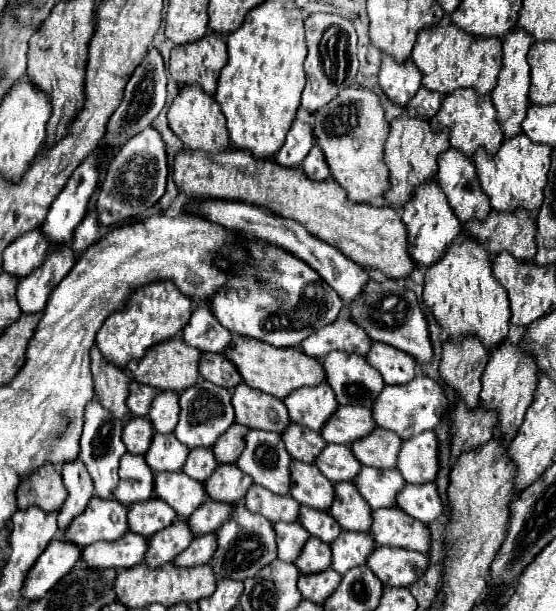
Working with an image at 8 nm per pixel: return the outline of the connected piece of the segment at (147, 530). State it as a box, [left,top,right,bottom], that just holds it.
[129,498,177,538]

